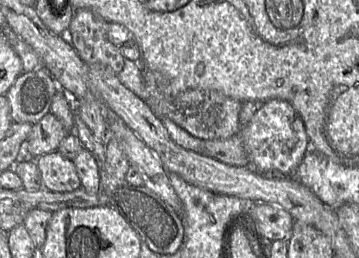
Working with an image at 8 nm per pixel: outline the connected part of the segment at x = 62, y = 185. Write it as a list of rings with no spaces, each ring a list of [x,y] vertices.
[[[54,151],[35,161],[43,187],[54,192],[70,192],[81,188],[81,181],[72,160]]]

